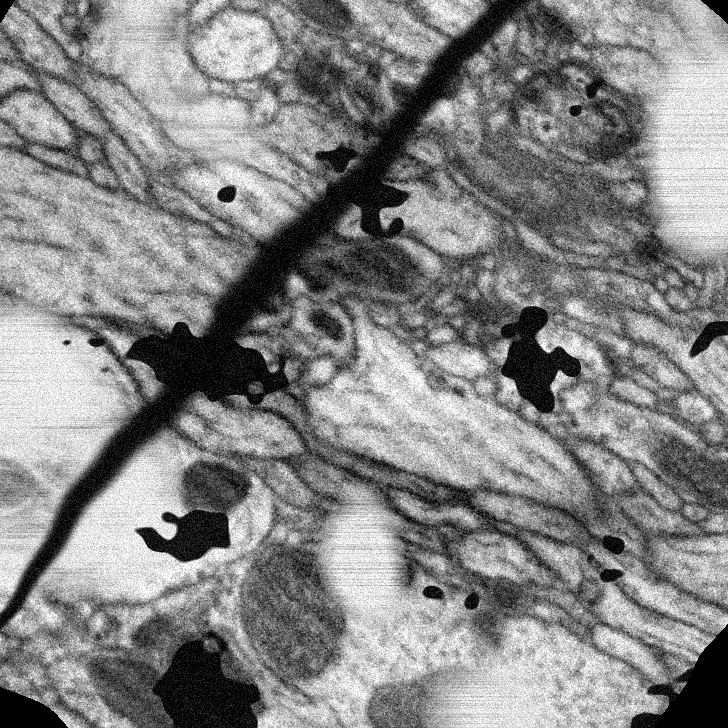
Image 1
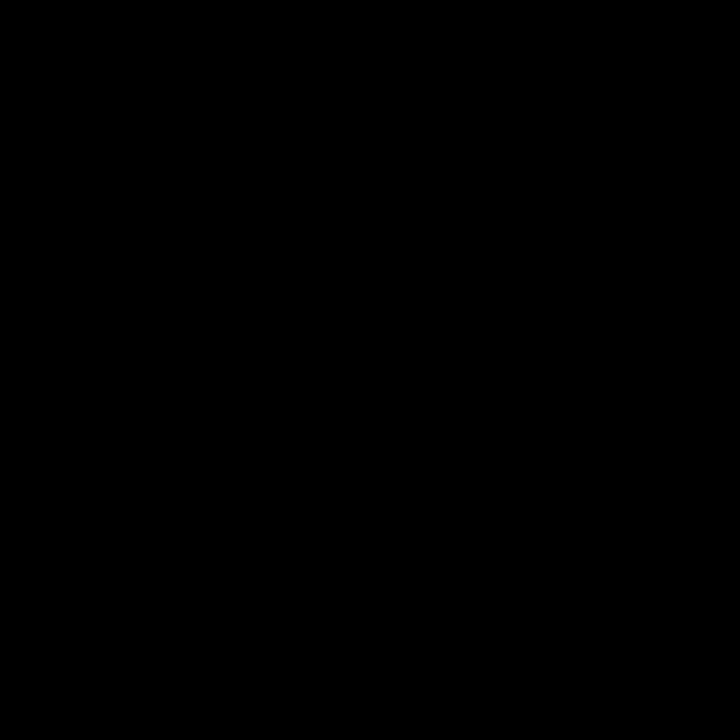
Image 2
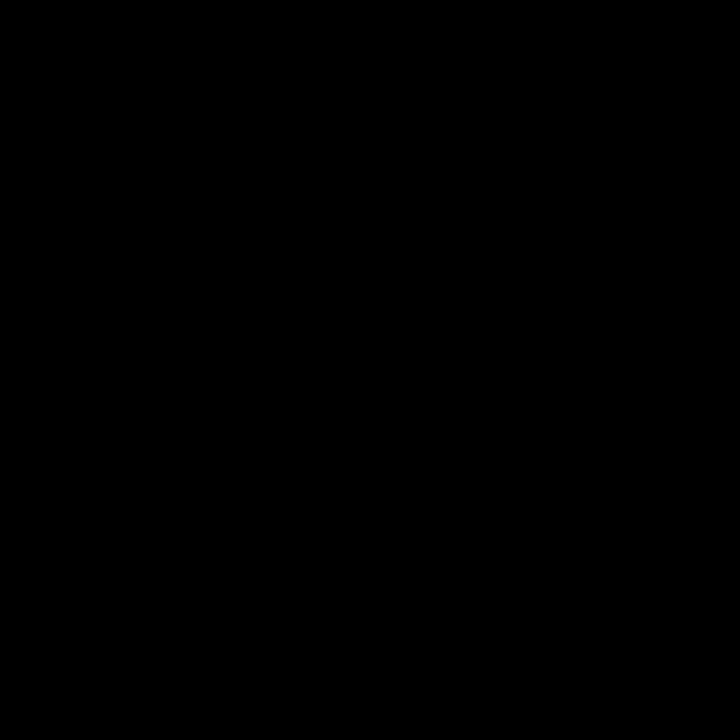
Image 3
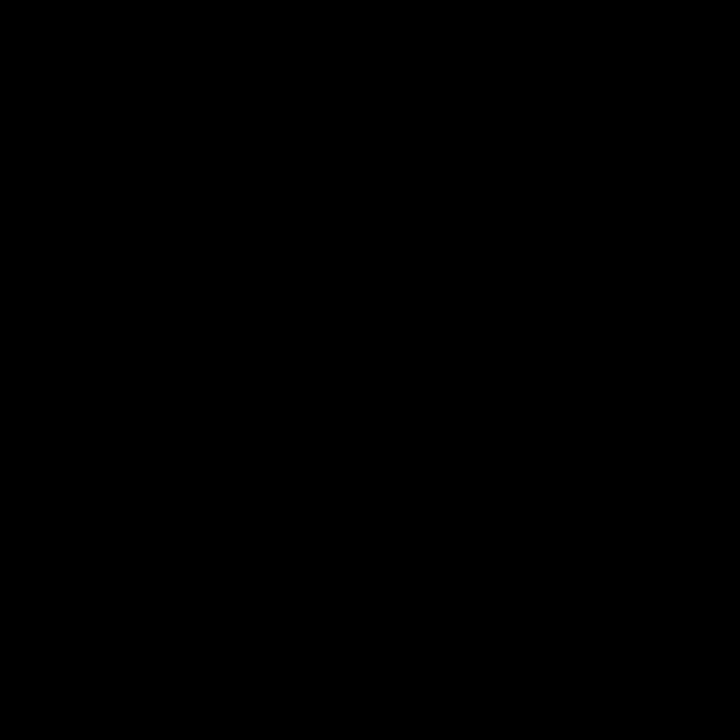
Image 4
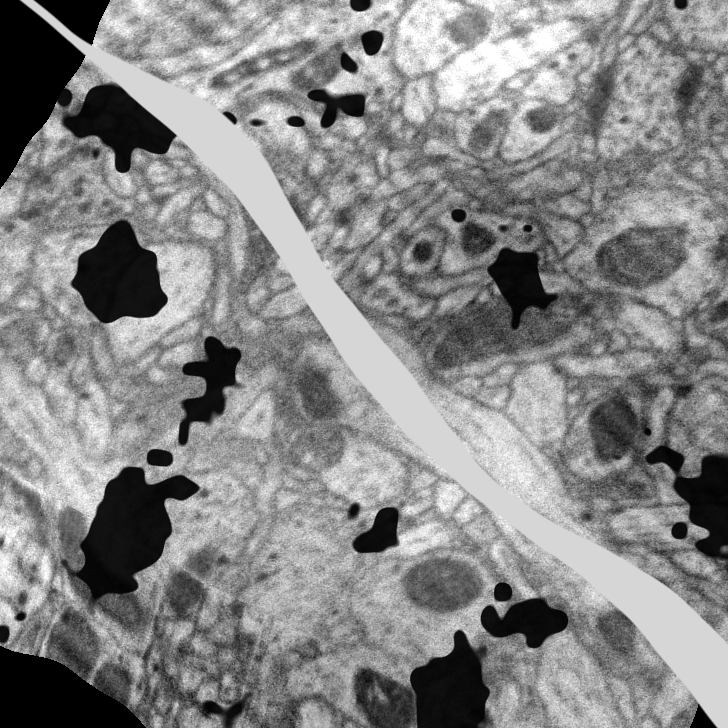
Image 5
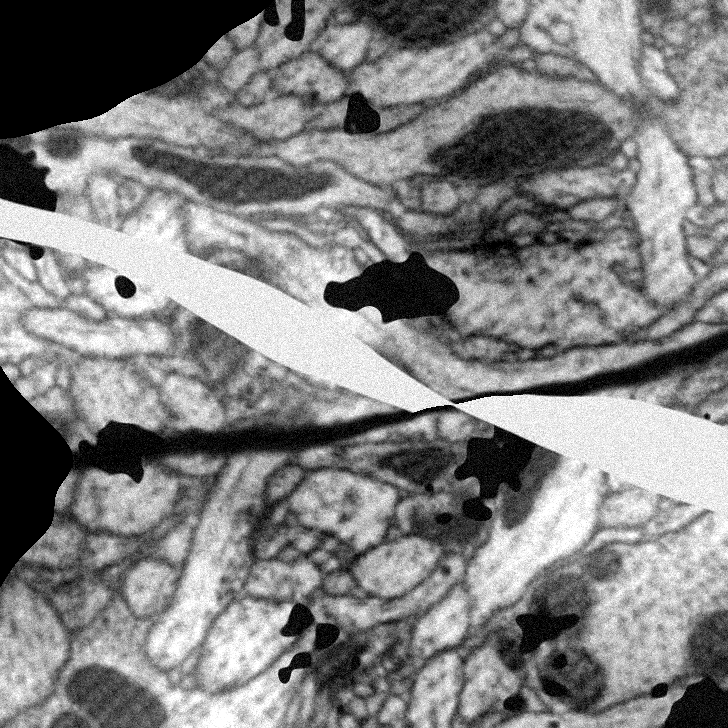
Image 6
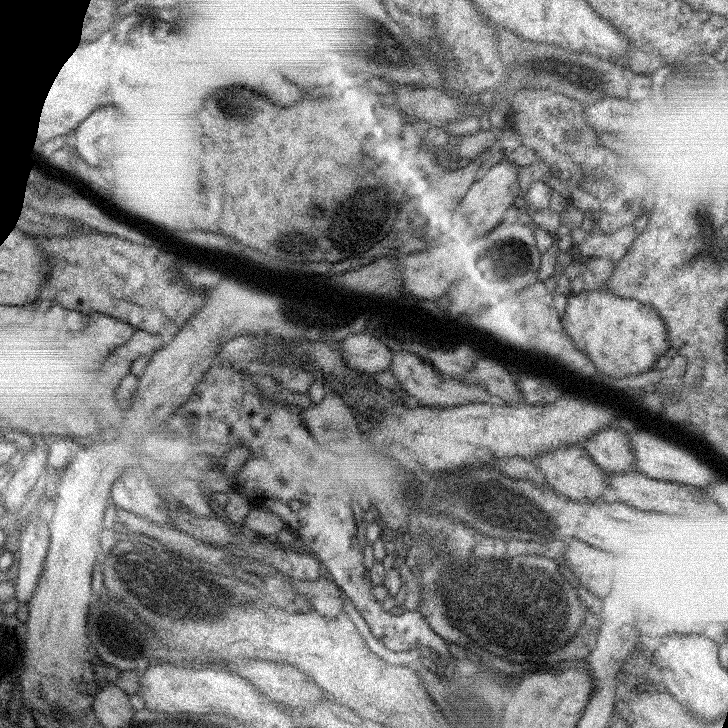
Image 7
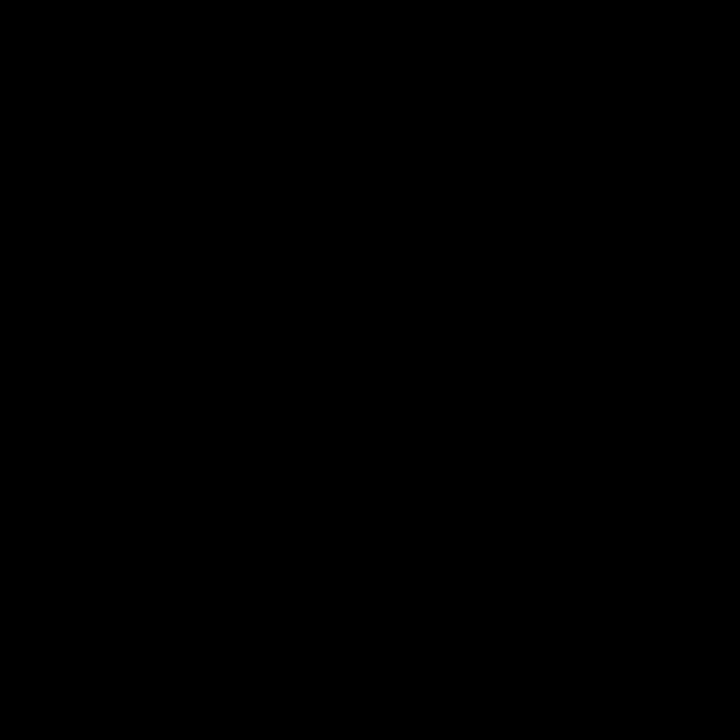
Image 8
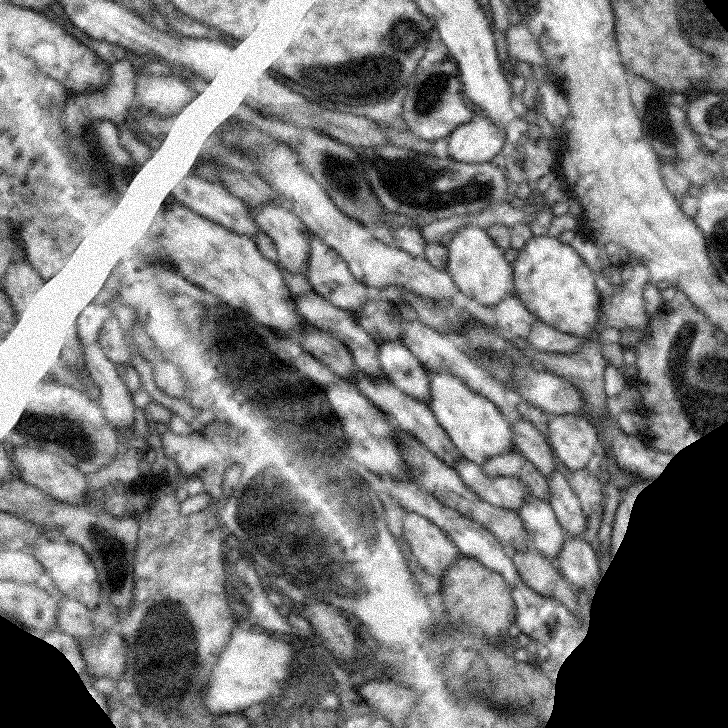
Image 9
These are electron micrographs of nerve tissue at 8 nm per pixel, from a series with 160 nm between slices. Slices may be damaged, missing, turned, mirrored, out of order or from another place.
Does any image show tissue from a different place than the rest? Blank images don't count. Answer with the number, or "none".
5

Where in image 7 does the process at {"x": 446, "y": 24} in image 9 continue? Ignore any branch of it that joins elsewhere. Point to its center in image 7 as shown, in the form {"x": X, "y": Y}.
{"x": 152, "y": 69}

